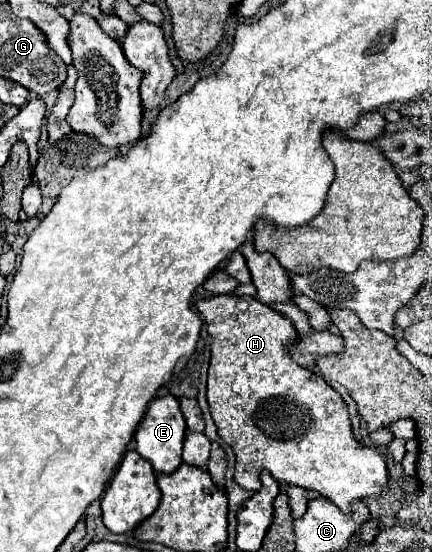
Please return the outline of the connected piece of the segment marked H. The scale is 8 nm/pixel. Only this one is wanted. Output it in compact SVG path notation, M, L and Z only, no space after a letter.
M210 296L196 302L196 310L208 324L212 338L212 358L208 368L208 404L210 414L218 426L218 434L236 454L234 480L246 490L260 488L260 472L268 470L276 480L316 490L334 502L344 514L352 512L352 502L364 498L378 498L388 490L388 466L384 452L360 444L352 434L348 404L330 388L322 376L298 366L288 350L296 344L300 334L294 322L258 302L252 296Z

